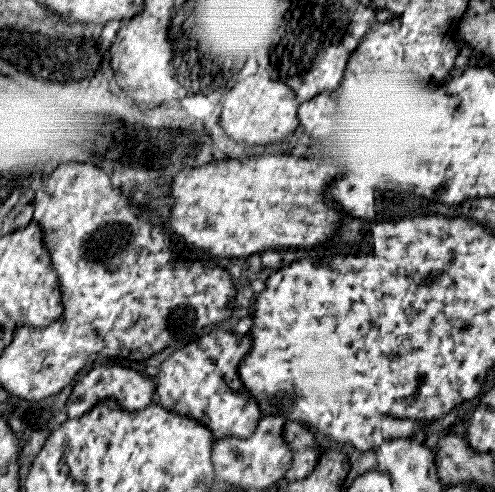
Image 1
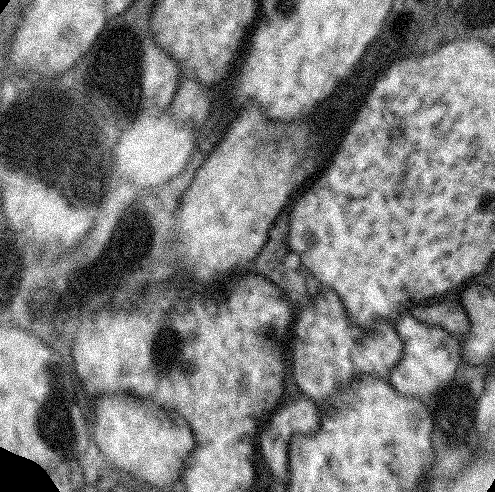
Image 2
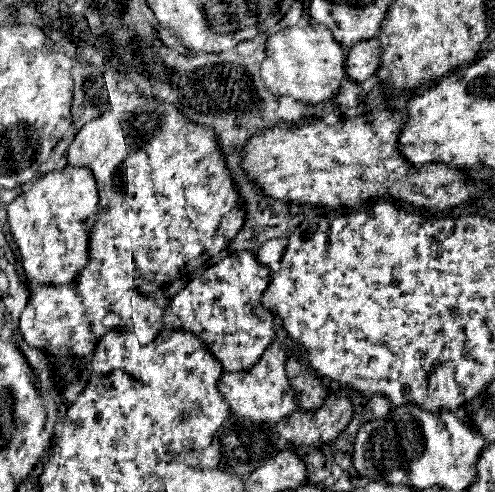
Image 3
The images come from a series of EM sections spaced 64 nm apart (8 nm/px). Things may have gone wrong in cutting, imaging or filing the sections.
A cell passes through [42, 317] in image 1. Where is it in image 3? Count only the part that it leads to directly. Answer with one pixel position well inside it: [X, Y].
[52, 223]

